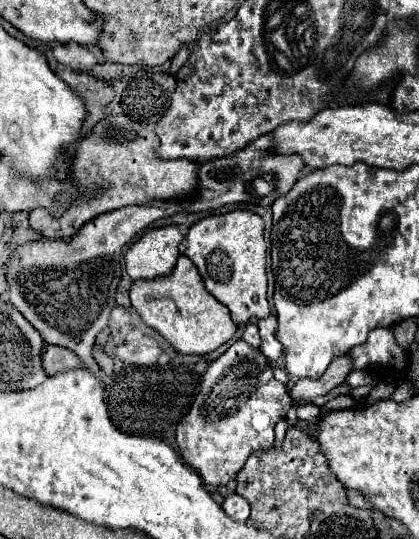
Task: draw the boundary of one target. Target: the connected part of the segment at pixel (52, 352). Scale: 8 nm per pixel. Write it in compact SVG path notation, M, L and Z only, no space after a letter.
M44 343L42 363L44 363L44 373L48 373L48 375L54 375L54 373L82 365L80 359L70 349L64 349L58 345L48 345L48 343Z

